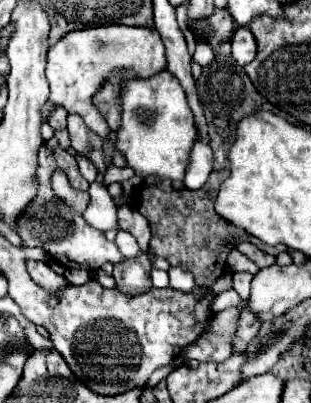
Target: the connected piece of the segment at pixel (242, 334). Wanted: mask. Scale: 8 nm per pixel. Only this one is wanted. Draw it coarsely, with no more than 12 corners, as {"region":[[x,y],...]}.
{"region":[[242,308],[236,336],[234,352],[246,350],[256,336],[260,324],[250,308]]}

